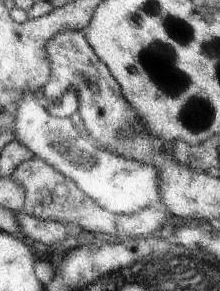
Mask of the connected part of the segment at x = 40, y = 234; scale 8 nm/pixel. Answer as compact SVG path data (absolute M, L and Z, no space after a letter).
M23 211L17 212L16 220L19 229L27 238L31 238L35 242L43 242L43 244L59 244L63 238L80 231L58 224L57 221L45 221L28 216Z

